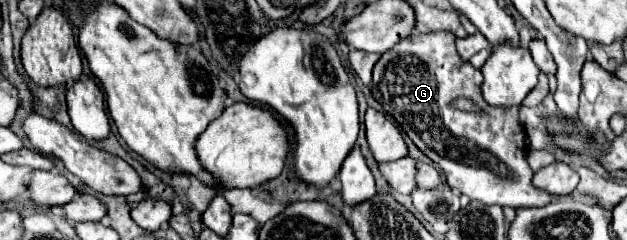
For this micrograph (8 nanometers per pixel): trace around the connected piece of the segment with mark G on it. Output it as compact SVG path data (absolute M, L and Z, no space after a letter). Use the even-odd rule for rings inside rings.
M450 32L414 34L384 52L376 62L372 96L382 104L408 138L442 168L450 188L460 190L472 200L510 208L546 206L550 202L576 198L596 204L596 198L570 194L552 196L532 186L532 168L526 162L526 134L518 120L518 108L492 108L480 96L482 72L464 62L454 46ZM458 98L470 98L478 112L462 112L452 106Z

